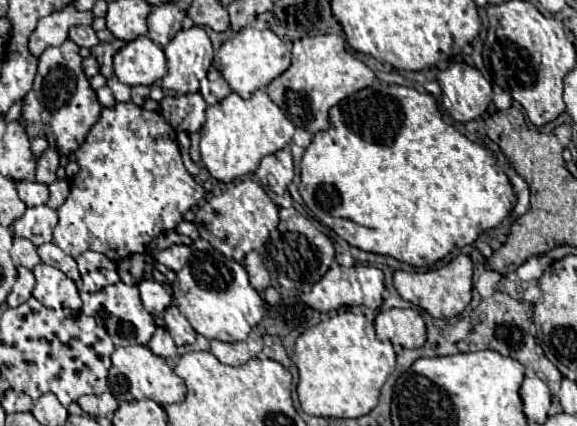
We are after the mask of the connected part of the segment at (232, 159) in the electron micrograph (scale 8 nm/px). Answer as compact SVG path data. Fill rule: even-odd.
M265 91L253 93L251 99L241 99L237 93L227 95L223 101L207 107L207 121L201 127L201 161L211 177L223 183L253 173L259 167L261 157L275 153L289 145L295 127L281 113L281 109L269 99Z

